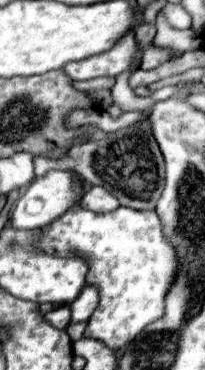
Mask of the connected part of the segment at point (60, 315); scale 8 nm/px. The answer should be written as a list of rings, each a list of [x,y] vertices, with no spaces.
[[[58,307],[58,309],[52,309],[50,313],[44,315],[44,319],[56,327],[56,329],[66,329],[68,323],[70,323],[70,307]]]

